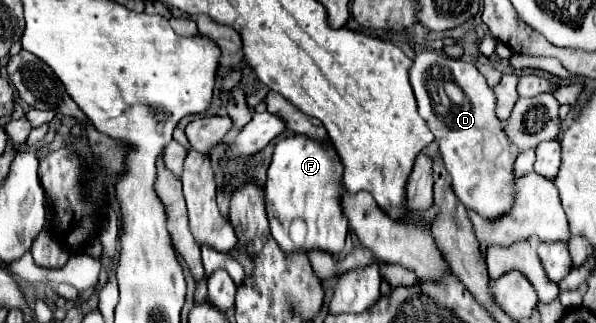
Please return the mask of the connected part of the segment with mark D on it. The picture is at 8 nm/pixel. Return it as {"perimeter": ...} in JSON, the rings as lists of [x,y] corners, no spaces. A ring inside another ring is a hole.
{"perimeter":[[[433,52],[417,54],[409,76],[419,114],[435,136],[457,198],[485,218],[495,218],[507,212],[515,194],[511,174],[515,152],[501,130],[501,120],[495,116],[495,94],[487,86],[485,76],[469,62],[441,58]],[[457,90],[463,90],[465,96],[459,96]]]}

